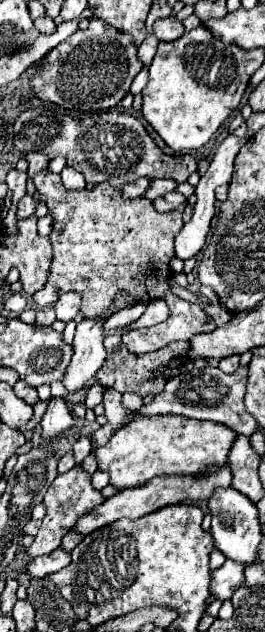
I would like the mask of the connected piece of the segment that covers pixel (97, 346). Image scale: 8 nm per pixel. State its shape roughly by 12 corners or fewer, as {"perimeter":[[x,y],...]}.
{"perimeter":[[120,290],[98,318],[84,318],[74,336],[74,356],[64,376],[68,392],[88,382],[102,362],[104,322],[134,306]]}

